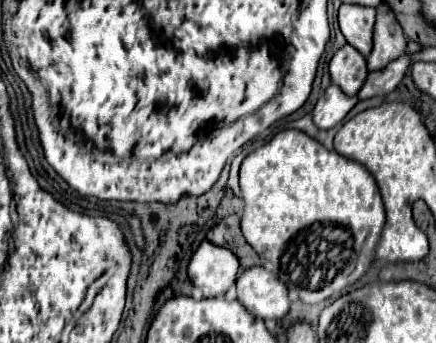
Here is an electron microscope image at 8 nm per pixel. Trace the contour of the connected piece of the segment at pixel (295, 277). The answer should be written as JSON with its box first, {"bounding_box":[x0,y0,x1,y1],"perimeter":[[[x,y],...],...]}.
{"bounding_box":[240,129,386,303],"perimeter":[[[284,129],[278,135],[272,137],[272,141],[268,141],[264,147],[256,149],[254,153],[250,153],[240,167],[240,189],[242,189],[242,199],[246,203],[244,207],[244,215],[242,215],[242,233],[246,237],[246,241],[252,245],[252,249],[260,255],[260,259],[266,259],[274,273],[280,277],[280,281],[298,293],[302,303],[322,303],[322,301],[334,301],[336,297],[340,297],[340,291],[344,291],[346,287],[354,285],[372,265],[374,255],[376,255],[376,247],[378,241],[382,237],[382,229],[386,225],[386,215],[384,215],[384,205],[380,199],[380,191],[378,185],[374,183],[374,177],[360,165],[354,161],[348,161],[346,157],[338,155],[336,151],[328,151],[324,145],[320,145],[316,139],[308,137],[302,131],[296,129]]]}

